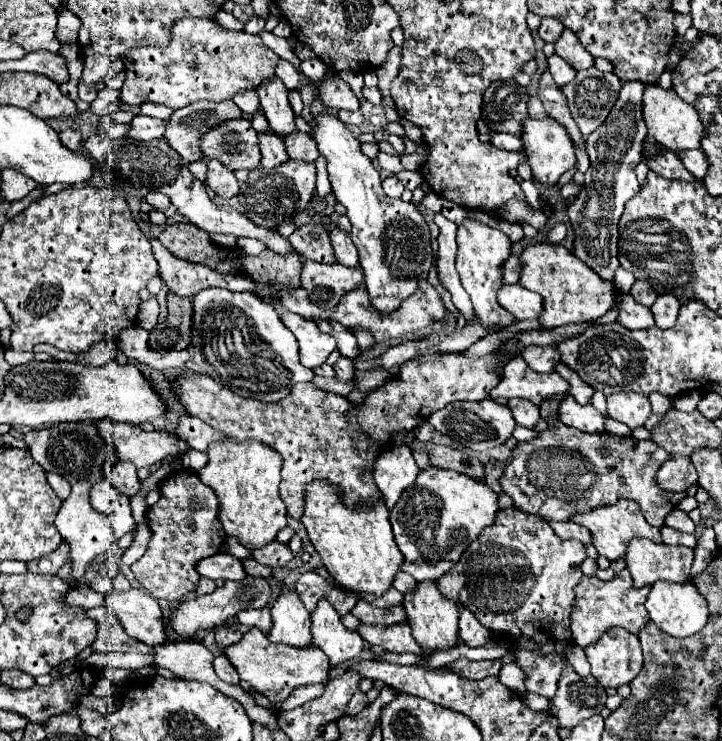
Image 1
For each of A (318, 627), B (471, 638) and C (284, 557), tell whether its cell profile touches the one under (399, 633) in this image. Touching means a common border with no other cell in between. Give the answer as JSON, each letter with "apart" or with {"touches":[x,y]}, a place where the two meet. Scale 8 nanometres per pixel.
{"A":{"touches":[360,635]},"B":"apart","C":"apart"}

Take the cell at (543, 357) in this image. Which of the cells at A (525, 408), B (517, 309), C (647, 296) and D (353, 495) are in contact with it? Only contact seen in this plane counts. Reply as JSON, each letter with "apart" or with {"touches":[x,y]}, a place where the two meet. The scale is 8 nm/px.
{"A":"apart","B":"apart","C":"apart","D":{"touches":[536,344]}}

